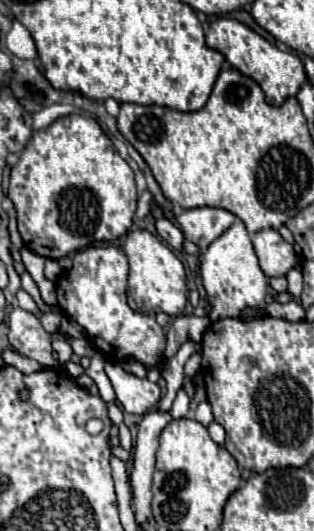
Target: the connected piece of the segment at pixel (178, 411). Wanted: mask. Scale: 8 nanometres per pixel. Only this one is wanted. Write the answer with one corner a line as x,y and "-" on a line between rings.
182,388
182,390
178,390
178,396
176,396
176,400
174,400
172,408
170,408
170,416
172,416
174,420
184,418
184,416
188,414
188,404
190,404
190,398
186,396
184,388

